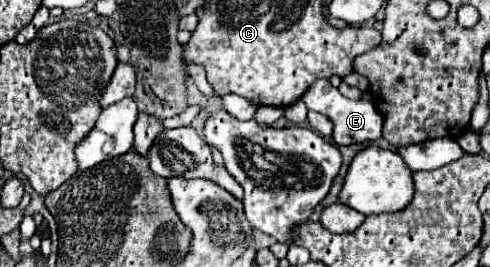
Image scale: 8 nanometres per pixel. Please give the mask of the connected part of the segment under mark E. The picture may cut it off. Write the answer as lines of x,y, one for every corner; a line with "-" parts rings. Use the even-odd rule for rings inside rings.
319,79
315,81
305,95
301,97
303,103
307,105
309,111
319,111
327,115
335,129
333,129
333,141
335,145
355,145
355,143
367,143
367,141
377,141
381,139
381,129
383,129
383,117
375,109
371,101
351,101
343,97
331,83
329,79

